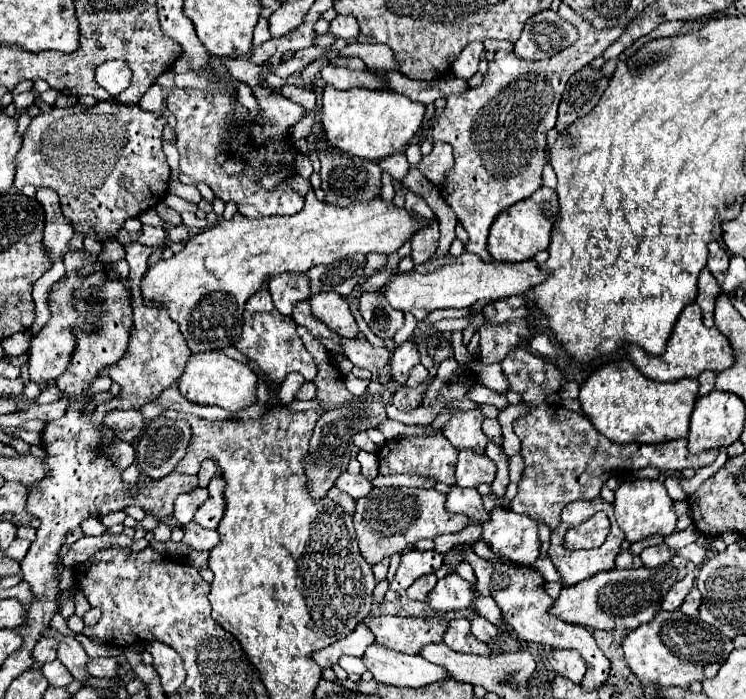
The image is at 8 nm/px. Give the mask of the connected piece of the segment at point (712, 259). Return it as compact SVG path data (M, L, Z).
M718 241L710 243L708 249L710 249L710 255L708 255L708 265L706 265L706 267L712 271L712 275L718 279L718 283L722 283L722 281L724 281L724 273L726 273L726 269L728 269L728 259L730 259L730 255L728 255L728 251L722 247L722 243L718 243Z

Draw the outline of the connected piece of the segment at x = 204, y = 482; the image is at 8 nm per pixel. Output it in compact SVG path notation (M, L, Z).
M212 459L202 461L200 471L198 471L198 485L200 485L200 487L208 487L210 479L216 475L216 471L218 471L218 467L216 467L216 463L214 463Z

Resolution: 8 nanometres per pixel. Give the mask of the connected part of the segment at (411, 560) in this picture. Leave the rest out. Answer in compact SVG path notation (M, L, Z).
M408 551L402 555L400 567L390 581L390 591L406 591L418 577L436 573L442 565L442 555L436 551Z

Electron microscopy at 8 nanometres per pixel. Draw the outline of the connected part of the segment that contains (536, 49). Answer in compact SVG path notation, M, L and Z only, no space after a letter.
M542 11L526 21L522 37L514 43L514 53L526 61L540 61L570 47L578 33L554 11Z

